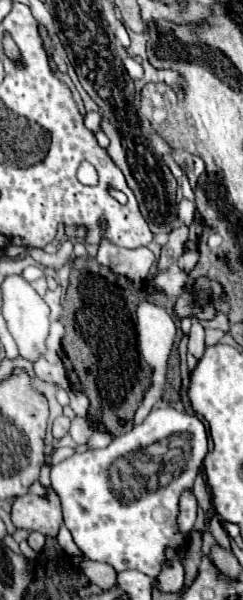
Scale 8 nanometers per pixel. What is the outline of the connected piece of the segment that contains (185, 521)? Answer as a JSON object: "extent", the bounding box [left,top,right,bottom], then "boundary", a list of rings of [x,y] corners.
{"extent":[178,492,196,534],"boundary":[[[184,492],[180,500],[180,516],[178,516],[178,528],[184,534],[190,534],[194,520],[196,520],[196,496],[194,492]]]}

